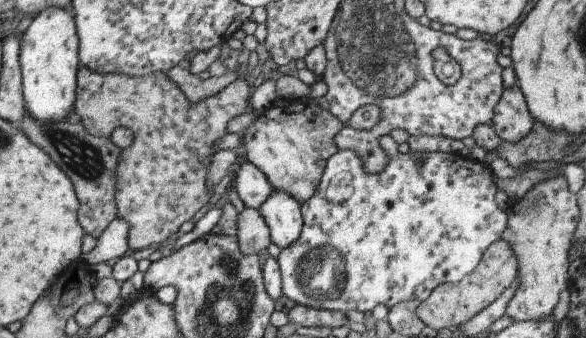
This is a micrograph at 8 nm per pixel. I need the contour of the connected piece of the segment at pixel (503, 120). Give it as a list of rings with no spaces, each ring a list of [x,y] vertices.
[[[517,81],[504,87],[492,117],[493,129],[500,139],[519,141],[531,131],[534,122]]]

